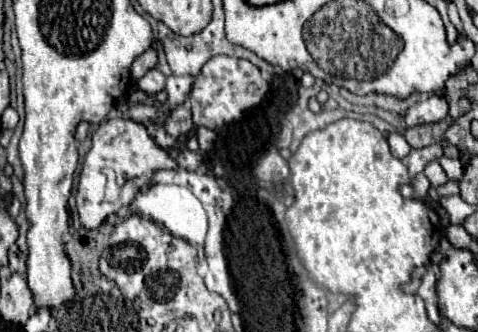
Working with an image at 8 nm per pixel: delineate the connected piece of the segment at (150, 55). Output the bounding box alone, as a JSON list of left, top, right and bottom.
[131,49,157,79]

